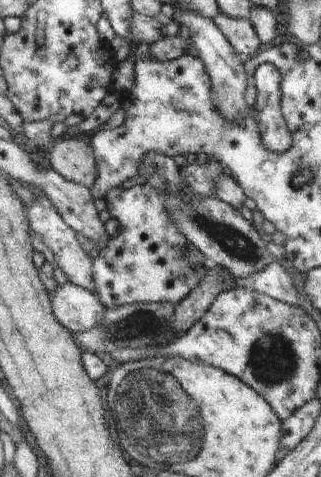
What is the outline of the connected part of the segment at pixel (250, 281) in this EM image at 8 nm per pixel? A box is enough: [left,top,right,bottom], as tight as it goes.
[238,262,299,306]

